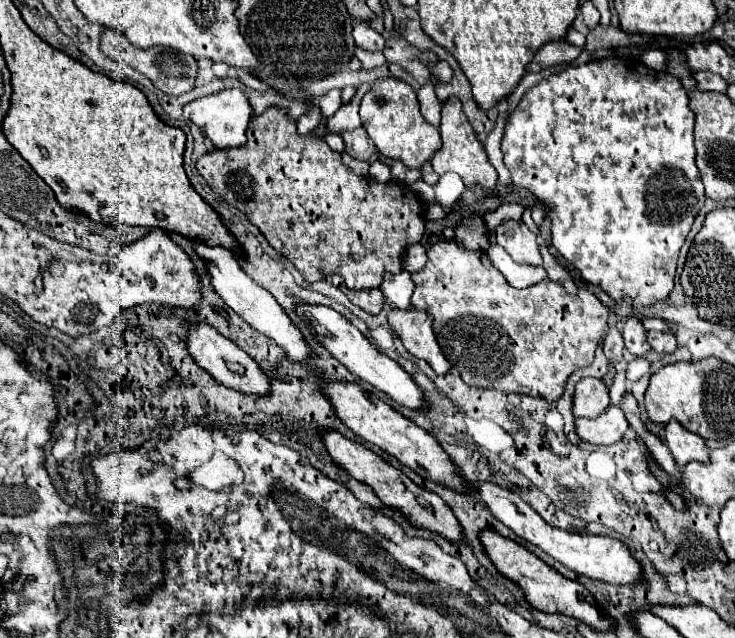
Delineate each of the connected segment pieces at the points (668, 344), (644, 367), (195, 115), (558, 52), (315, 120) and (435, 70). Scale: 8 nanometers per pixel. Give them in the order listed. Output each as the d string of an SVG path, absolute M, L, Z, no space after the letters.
M647 331L647 341L653 347L653 351L659 351L659 353L673 353L677 349L677 339L673 333Z
M637 357L637 359L629 361L627 371L625 371L625 377L627 377L627 381L637 381L637 379L641 379L645 373L649 373L649 361L643 359L643 357Z
M225 89L215 95L207 95L201 99L195 99L183 107L185 119L193 121L201 133L217 147L217 149L231 149L241 147L245 143L245 129L251 121L251 105L245 99L245 93L241 89Z
M551 41L547 45L543 45L537 55L533 57L533 61L529 63L527 71L531 73L539 73L547 67L553 67L553 65L561 65L561 63L571 63L579 57L581 49L567 43L567 41Z
M315 105L315 107L311 107L309 111L305 111L305 113L297 119L297 133L299 133L299 135L311 133L311 131L319 125L319 121L321 121L321 111L319 111L319 107Z
M439 61L439 63L435 63L433 67L429 67L429 71L431 71L431 75L433 77L437 77L439 81L443 81L443 83L447 83L447 81L451 81L451 69L449 69L449 65L445 63L445 61Z

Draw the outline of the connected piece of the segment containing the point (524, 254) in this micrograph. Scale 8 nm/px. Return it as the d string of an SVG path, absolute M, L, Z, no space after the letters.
M505 221L497 227L497 243L517 261L525 265L543 265L537 235L523 221Z

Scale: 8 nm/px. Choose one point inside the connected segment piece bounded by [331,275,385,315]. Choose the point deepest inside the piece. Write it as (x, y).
(371, 301)

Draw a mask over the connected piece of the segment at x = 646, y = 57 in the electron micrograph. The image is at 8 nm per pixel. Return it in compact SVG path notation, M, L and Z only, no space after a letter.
M649 49L649 51L645 51L641 61L647 67L653 67L655 71L665 71L665 67L667 67L667 55L661 49Z

